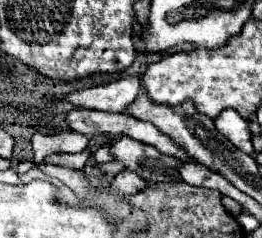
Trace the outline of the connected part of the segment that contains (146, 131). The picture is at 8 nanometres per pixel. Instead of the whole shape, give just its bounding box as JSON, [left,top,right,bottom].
[66,107,198,163]

